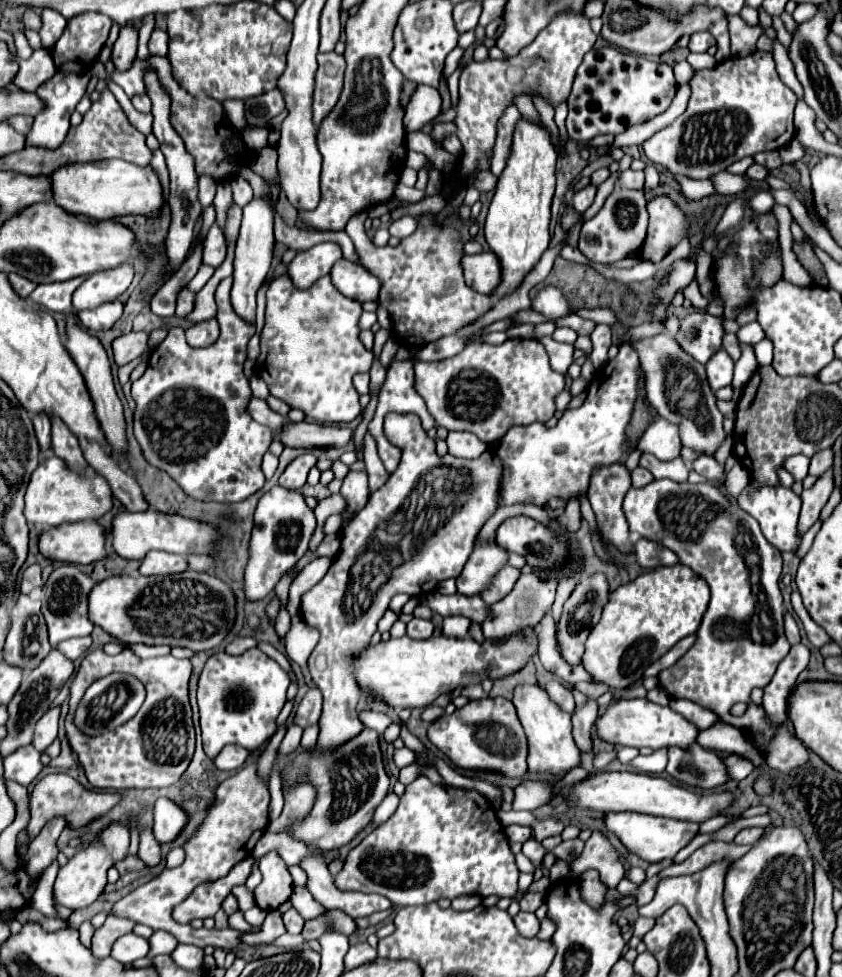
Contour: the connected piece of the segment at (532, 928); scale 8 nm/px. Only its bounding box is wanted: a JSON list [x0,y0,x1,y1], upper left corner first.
[514,911,540,937]

